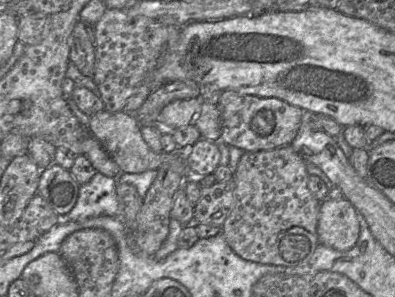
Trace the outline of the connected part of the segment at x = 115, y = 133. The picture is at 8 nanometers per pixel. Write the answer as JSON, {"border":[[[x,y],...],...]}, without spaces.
{"border":[[[103,110],[91,116],[88,130],[101,143],[121,172],[142,173],[148,170],[158,170],[163,163],[170,159],[178,159],[180,155],[181,149],[177,149],[176,152],[154,152],[145,142],[141,133],[141,125],[134,114]]]}

